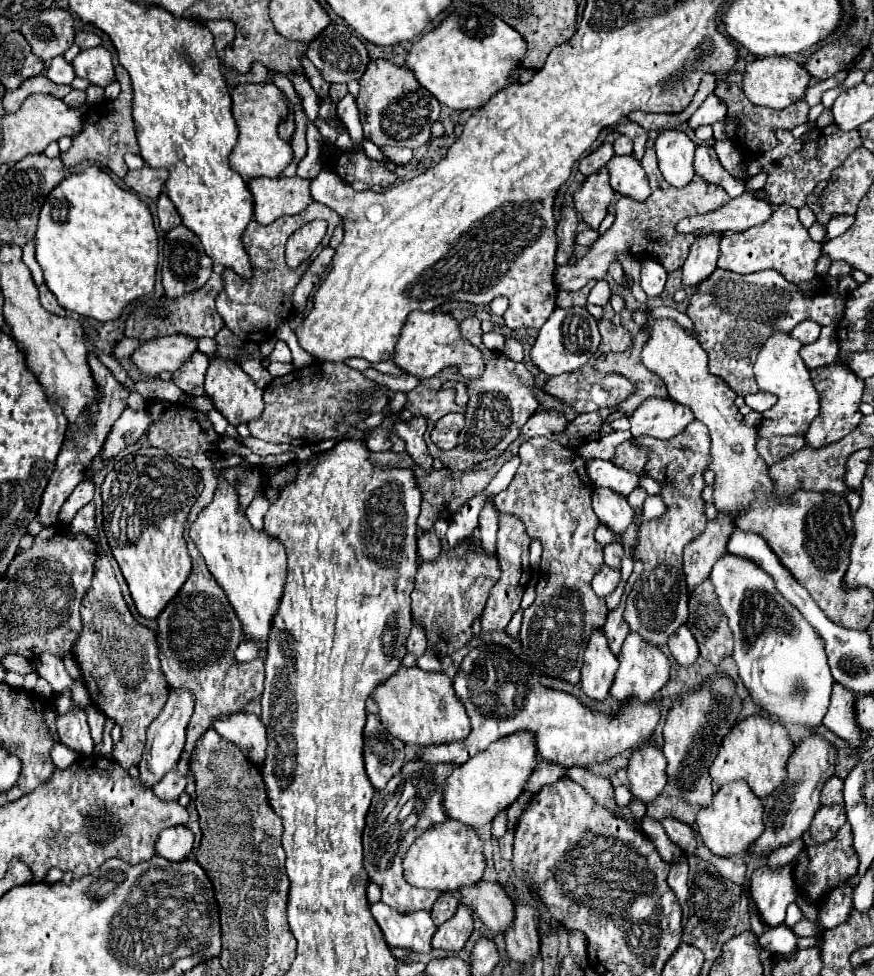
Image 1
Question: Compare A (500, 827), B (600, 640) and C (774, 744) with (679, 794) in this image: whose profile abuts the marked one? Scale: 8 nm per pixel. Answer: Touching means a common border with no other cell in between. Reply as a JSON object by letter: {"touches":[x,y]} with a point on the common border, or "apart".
{"A":"apart","B":"apart","C":{"touches":[717,754]}}

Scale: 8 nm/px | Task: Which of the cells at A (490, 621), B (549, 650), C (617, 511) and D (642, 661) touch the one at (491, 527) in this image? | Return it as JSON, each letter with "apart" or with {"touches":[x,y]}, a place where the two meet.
{"A":{"touches":[497,533]},"B":{"touches":[496,508]},"C":"apart","D":"apart"}

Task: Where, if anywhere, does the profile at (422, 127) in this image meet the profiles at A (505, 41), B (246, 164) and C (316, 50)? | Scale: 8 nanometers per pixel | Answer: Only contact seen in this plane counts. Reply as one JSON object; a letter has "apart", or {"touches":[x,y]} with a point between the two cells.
{"A":{"touches":[422,86]},"B":"apart","C":{"touches":[364,71]}}

